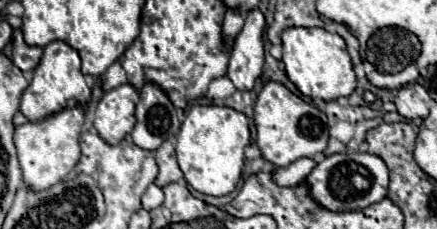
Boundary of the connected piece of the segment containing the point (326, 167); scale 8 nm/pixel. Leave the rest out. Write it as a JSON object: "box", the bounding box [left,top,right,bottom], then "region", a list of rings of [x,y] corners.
{"box":[306,153,388,211],"region":[[[340,153],[322,159],[306,177],[308,195],[328,211],[358,211],[382,201],[388,193],[388,167],[370,153]]]}

